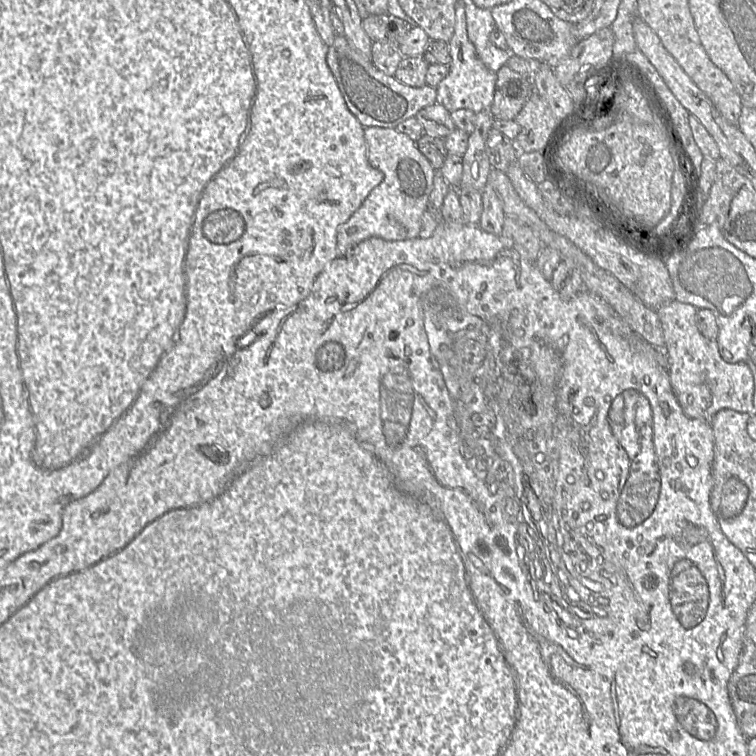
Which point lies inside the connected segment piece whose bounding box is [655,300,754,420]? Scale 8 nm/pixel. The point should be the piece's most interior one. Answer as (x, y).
(704, 383)

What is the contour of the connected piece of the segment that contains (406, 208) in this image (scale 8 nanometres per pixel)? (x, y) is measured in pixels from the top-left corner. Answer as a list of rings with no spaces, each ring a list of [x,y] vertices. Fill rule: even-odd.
[[[372,126],[364,128],[364,138],[367,146],[368,161],[371,166],[383,173],[384,178],[382,182],[368,194],[362,205],[352,216],[338,227],[338,256],[346,255],[354,246],[370,237],[379,237],[390,241],[419,237],[421,217],[426,211],[428,197],[433,189],[433,180],[436,171],[409,136],[398,132],[395,128]]]

